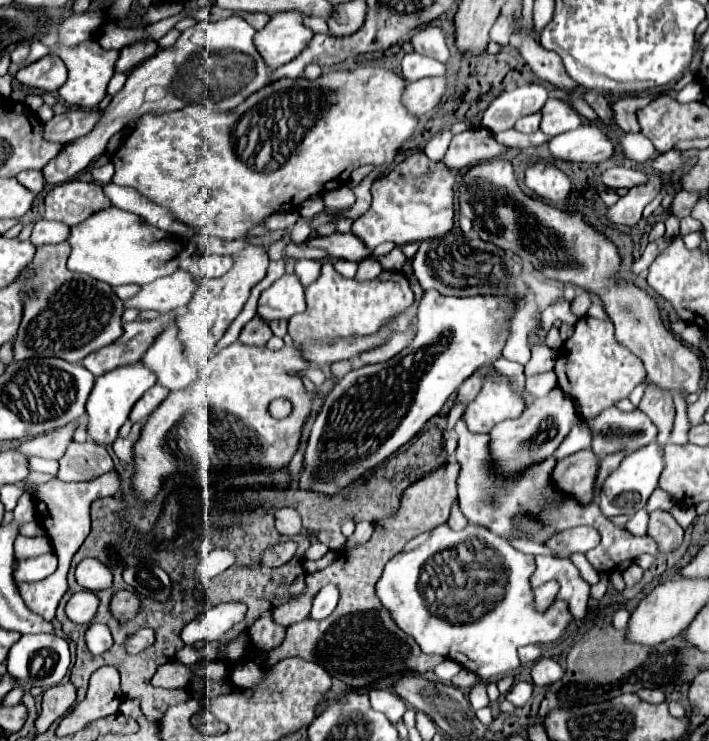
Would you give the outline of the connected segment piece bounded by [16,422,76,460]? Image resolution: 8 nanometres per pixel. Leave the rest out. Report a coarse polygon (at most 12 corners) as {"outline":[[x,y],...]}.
{"outline":[[76,424],[30,438],[16,450],[48,460],[62,458]]}

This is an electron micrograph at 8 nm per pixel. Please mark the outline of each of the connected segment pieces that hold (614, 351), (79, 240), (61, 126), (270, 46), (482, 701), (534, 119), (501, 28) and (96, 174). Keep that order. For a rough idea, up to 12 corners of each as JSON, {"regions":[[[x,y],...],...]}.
{"regions":[[[576,322],[554,370],[586,420],[648,376],[614,324]],[[104,208],[70,228],[68,270],[110,286],[178,270],[184,242]],[[68,110],[44,124],[46,140],[90,134],[102,112]],[[278,12],[254,42],[270,68],[294,60],[312,40],[302,12]],[[480,680],[470,690],[474,710],[488,706],[486,684]],[[540,112],[516,122],[516,130],[530,134],[540,126]],[[498,16],[490,30],[490,40],[506,46],[512,36],[512,24]],[[108,162],[99,168],[92,167],[95,181],[108,183],[115,173]]]}

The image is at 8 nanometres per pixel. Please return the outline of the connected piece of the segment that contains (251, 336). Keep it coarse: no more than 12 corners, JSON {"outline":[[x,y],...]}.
{"outline":[[260,316],[242,328],[240,342],[264,346],[272,336]]}

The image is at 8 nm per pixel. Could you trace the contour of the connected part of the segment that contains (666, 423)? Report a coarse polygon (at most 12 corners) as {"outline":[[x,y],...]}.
{"outline":[[662,388],[646,390],[638,408],[658,426],[664,446],[674,422],[672,396]]}

